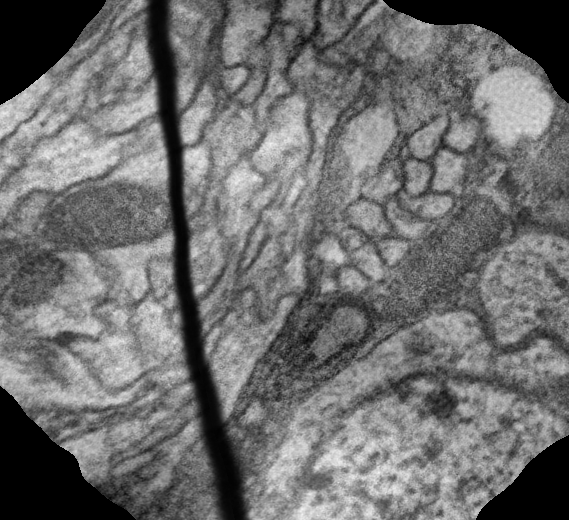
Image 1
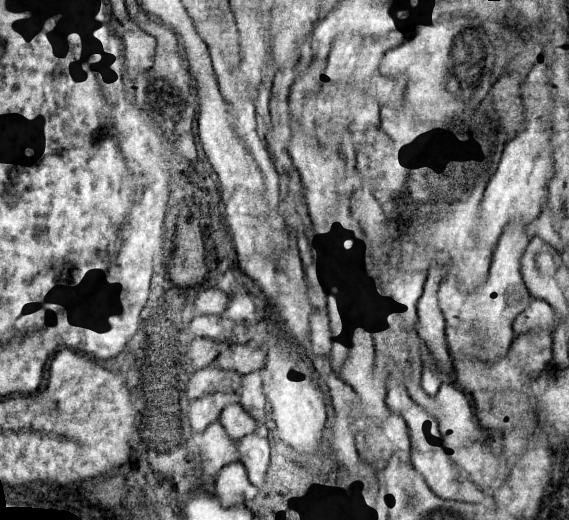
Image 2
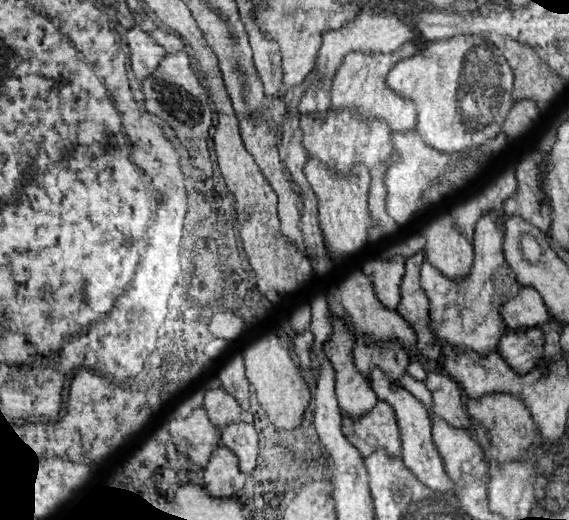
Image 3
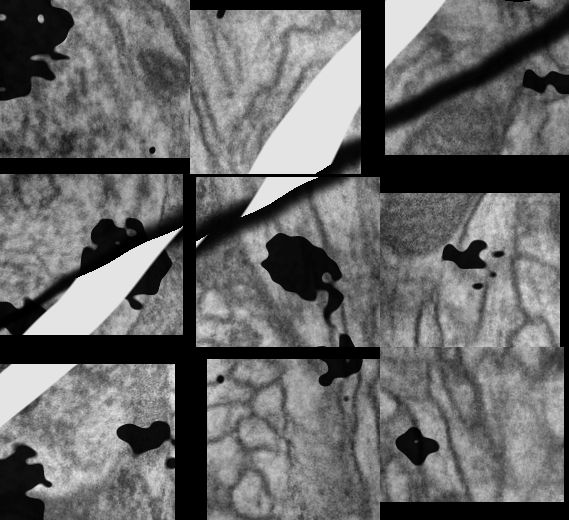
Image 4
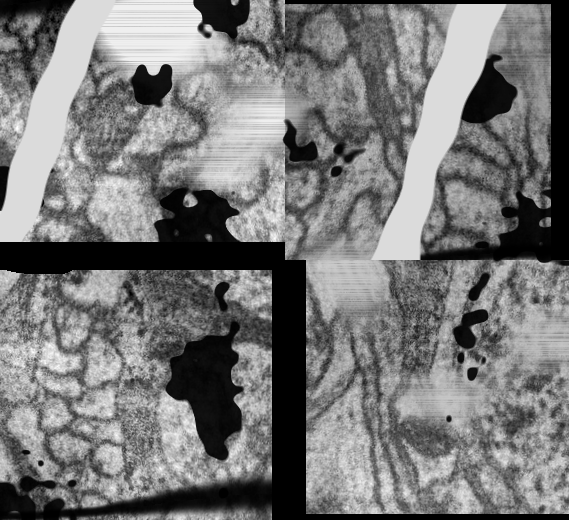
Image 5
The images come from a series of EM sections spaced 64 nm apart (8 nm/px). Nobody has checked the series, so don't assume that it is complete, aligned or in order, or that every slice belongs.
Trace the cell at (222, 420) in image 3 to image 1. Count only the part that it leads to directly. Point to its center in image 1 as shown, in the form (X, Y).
(417, 173)

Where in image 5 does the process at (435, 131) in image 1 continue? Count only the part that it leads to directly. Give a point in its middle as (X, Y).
(58, 361)

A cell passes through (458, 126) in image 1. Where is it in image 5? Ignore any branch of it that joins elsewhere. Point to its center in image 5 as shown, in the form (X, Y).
(74, 324)

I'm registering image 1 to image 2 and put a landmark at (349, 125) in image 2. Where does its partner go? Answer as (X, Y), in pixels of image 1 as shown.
(172, 311)

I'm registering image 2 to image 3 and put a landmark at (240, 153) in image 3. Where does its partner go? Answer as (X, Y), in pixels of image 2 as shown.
(224, 135)

